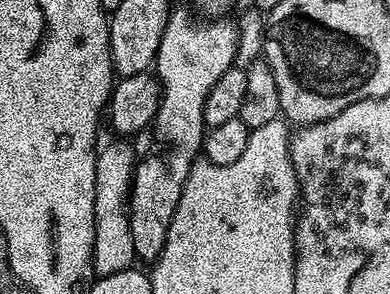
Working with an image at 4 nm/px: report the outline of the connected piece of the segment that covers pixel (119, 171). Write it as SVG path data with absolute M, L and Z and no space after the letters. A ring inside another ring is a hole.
M112 139L108 146L101 148L96 154L96 170L94 171L94 243L92 244L92 268L99 276L114 275L118 271L126 271L133 268L134 262L137 260L136 252L134 251L134 238L130 236L130 219L128 218L128 203L132 191L132 177L136 173L136 162L138 160L138 153L135 153L130 146L127 145L127 140Z

